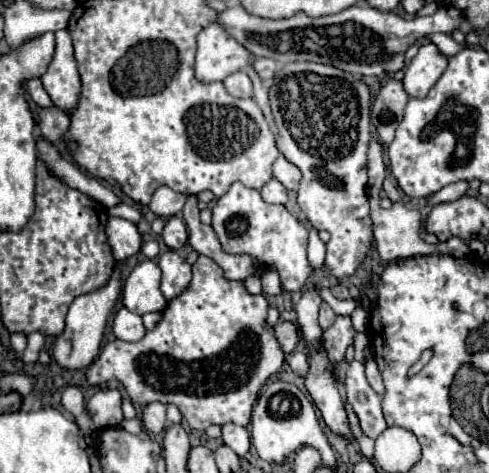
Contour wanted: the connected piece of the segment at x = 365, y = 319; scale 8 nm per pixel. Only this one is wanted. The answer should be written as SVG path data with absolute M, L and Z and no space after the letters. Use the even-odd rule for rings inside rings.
M355 309L355 311L351 313L351 319L353 319L355 331L359 331L359 333L365 333L365 331L367 331L367 323L369 323L369 313L367 313L367 311Z

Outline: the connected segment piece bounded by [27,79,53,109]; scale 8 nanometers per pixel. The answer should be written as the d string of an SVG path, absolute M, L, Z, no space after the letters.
M31 79L31 81L27 83L27 91L29 91L31 99L33 99L39 107L43 107L43 109L53 107L53 101L51 101L51 97L45 93L45 89L43 89L43 85L41 85L39 79Z

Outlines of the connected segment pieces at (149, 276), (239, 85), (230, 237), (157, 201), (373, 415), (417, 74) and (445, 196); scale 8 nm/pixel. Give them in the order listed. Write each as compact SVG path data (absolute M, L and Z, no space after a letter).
M155 261L139 263L125 279L123 305L137 315L145 315L151 311L163 311L167 301L159 285L161 285L159 265Z
M239 71L239 73L233 73L229 75L225 81L223 81L225 89L235 95L235 97L251 97L253 95L253 83L251 79L247 77L247 73Z
M237 181L215 201L211 227L219 235L223 251L249 253L265 267L275 265L279 269L283 289L293 293L305 285L311 273L311 265L307 261L307 229L283 205L265 203L257 189L249 189Z
M159 187L151 199L149 209L159 217L173 217L173 215L181 213L185 201L187 201L185 193L177 193L169 187Z
M351 361L351 367L345 379L345 393L347 393L347 401L353 405L361 421L363 433L369 435L371 439L377 439L377 435L385 431L387 425L381 411L381 397L367 383L363 363Z
M435 43L421 45L419 53L411 59L403 77L403 85L409 97L425 97L447 69L447 63L447 55L443 55Z
M457 181L457 183L447 185L447 187L443 187L441 191L437 191L437 193L429 199L429 203L435 205L435 203L443 203L443 201L455 201L455 199L459 199L461 195L465 195L467 189L469 189L469 181Z

